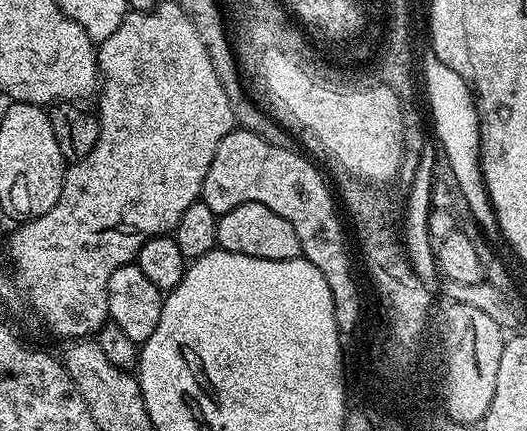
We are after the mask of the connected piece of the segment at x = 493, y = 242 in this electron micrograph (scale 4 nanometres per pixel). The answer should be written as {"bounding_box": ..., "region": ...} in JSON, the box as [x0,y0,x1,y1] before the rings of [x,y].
{"bounding_box":[423,51,507,257],"region":[[[424,51],[423,78],[425,92],[431,108],[431,118],[435,122],[436,139],[442,155],[446,156],[449,164],[449,174],[455,188],[461,192],[468,208],[470,219],[475,220],[482,230],[486,242],[495,250],[498,257],[504,257],[507,248],[500,230],[499,219],[496,218],[495,208],[491,205],[491,197],[483,181],[482,164],[480,162],[480,128],[478,108],[469,84],[464,82],[455,70],[450,70],[447,63],[441,62],[432,51]]]}

